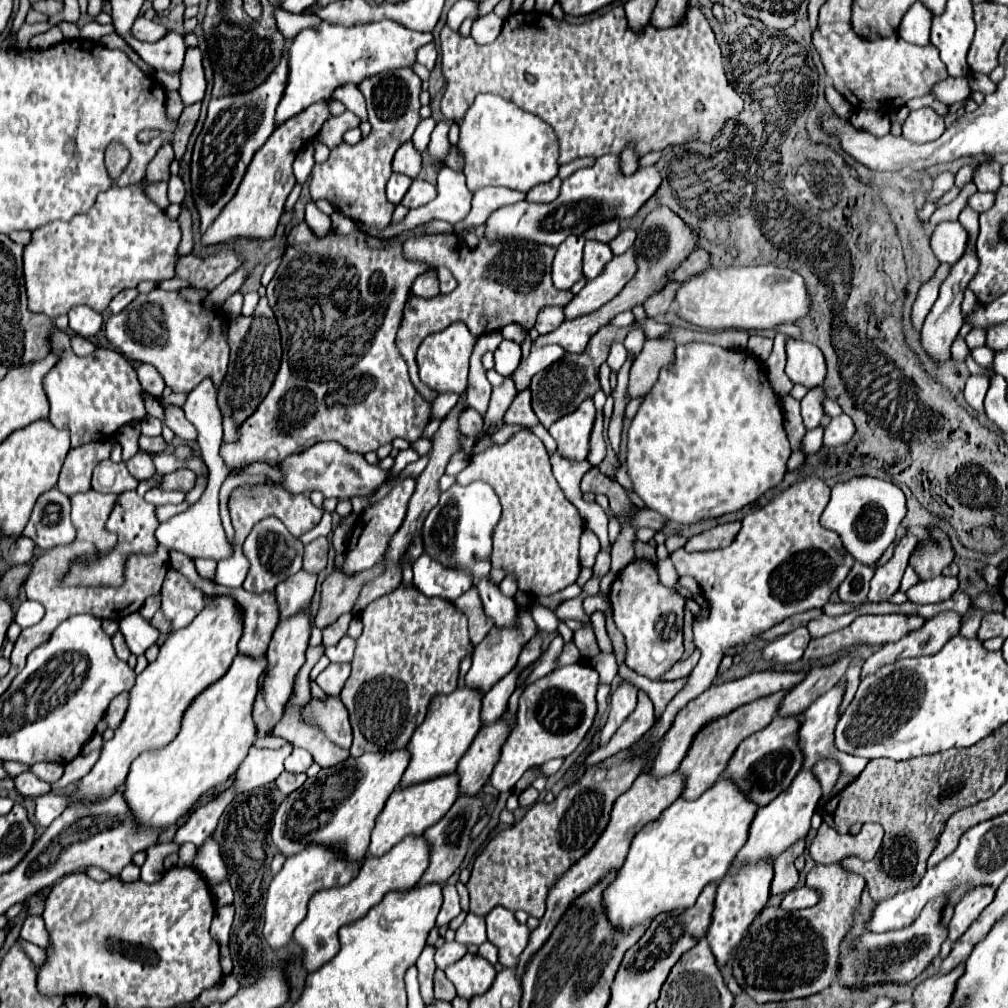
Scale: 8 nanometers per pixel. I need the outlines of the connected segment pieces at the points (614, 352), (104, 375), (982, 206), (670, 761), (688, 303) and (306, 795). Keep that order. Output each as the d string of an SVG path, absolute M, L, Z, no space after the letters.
M614 341L610 345L610 353L608 353L608 365L610 365L610 369L612 371L618 371L622 367L624 359L626 359L626 347L622 343Z
M58 327L50 331L48 339L54 351L60 351L60 359L44 377L44 391L50 401L50 421L54 427L70 431L72 447L114 437L122 425L146 417L136 371L124 355L114 349L98 347L92 355L78 357L70 347L68 335Z
M976 191L974 195L968 197L968 207L972 207L972 209L978 211L978 213L982 213L982 211L986 211L988 207L992 207L994 199L996 199L994 193L980 193L980 191Z
M762 671L762 673L752 673L752 675L746 675L742 679L736 679L736 681L728 681L728 683L722 683L722 685L710 685L702 695L698 695L696 699L692 699L692 703L688 703L686 707L682 707L676 717L674 717L674 723L670 725L668 733L662 737L660 741L660 749L654 757L654 763L650 767L650 775L652 777L666 777L670 773L674 773L680 765L680 761L684 759L690 743L692 743L692 735L696 735L696 729L700 729L704 723L708 723L708 719L716 719L720 715L728 715L728 711L748 703L748 701L754 701L754 699L760 699L760 697L766 697L766 695L772 695L776 691L788 691L792 689L794 685L798 685L802 679L804 679L806 673L776 673L776 671Z
M754 265L708 269L682 283L676 295L678 315L702 329L772 329L810 313L812 297L804 277L788 267Z
M406 749L394 751L392 755L364 753L360 757L348 757L334 767L320 769L316 777L308 777L306 783L292 791L276 811L272 841L278 853L290 857L314 843L336 853L340 851L348 863L362 863L366 859L374 821L384 809L388 795L398 787L406 765Z

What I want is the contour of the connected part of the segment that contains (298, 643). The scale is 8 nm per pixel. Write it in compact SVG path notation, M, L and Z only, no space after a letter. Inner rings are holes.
M308 611L278 623L274 637L270 641L268 653L266 653L268 665L266 665L266 671L262 675L260 691L256 695L254 709L252 709L252 717L256 723L256 737L270 737L274 725L282 719L284 707L286 707L288 697L292 695L292 689L294 689L294 677L300 671L300 667L304 665L304 653L308 649L308 639L310 639L310 615L308 615Z

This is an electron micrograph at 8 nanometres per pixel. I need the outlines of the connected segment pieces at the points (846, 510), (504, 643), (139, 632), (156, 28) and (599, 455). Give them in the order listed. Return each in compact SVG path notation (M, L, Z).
M860 475L836 483L832 487L830 503L826 505L820 523L840 533L844 549L852 553L858 563L872 567L878 561L878 557L888 549L888 545L896 539L896 531L904 515L906 515L906 499L898 485L884 479Z
M524 607L520 609L520 631L500 631L498 627L492 627L490 633L484 637L482 643L476 645L474 649L474 655L472 655L472 667L470 671L466 673L464 681L470 689L476 689L476 691L490 691L492 685L496 685L508 671L512 671L518 655L520 655L520 649L524 647L524 643L528 643L528 639L532 639L536 633L536 625L530 617L530 611Z
M132 613L132 615L124 617L120 621L120 629L122 629L122 635L134 655L144 653L162 635L156 627L152 627L146 619L142 619L140 613Z
M138 17L130 29L132 37L136 37L138 41L158 41L166 35L166 27L154 21L148 21L144 17Z
M596 419L596 431L592 431L592 447L588 453L588 463L590 465L598 465L606 455L606 443L602 437L602 419Z

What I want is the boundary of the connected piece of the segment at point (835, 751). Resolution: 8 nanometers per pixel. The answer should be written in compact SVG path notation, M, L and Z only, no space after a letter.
M836 685L832 687L830 691L826 691L824 695L820 695L806 711L802 711L802 717L804 721L800 723L798 731L796 731L796 739L798 739L798 747L804 755L804 763L802 763L802 769L810 771L818 761L822 759L832 759L840 765L840 771L846 771L846 777L858 777L862 773L862 769L866 767L868 759L862 759L862 757L852 757L844 751L840 751L834 743L834 729L836 729L836 723L840 719L838 715L838 709L840 709L840 703L842 703L842 689Z

